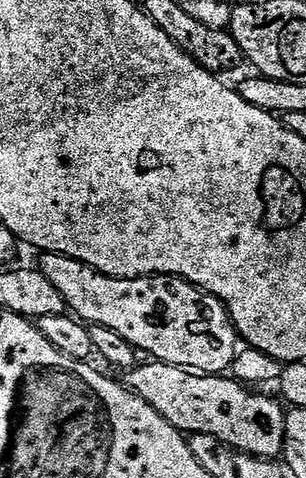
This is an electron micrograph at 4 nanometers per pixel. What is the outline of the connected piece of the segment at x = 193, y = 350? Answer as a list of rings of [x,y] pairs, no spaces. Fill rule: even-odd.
[[[44,253],[39,256],[38,270],[44,274],[46,281],[62,293],[68,311],[75,318],[92,327],[105,327],[118,337],[122,337],[137,352],[151,357],[157,363],[169,363],[175,367],[185,368],[198,375],[223,376],[231,368],[238,350],[238,336],[227,308],[213,295],[206,295],[199,287],[184,279],[174,279],[166,275],[153,275],[143,279],[115,279],[88,267],[82,261],[65,255]]]

